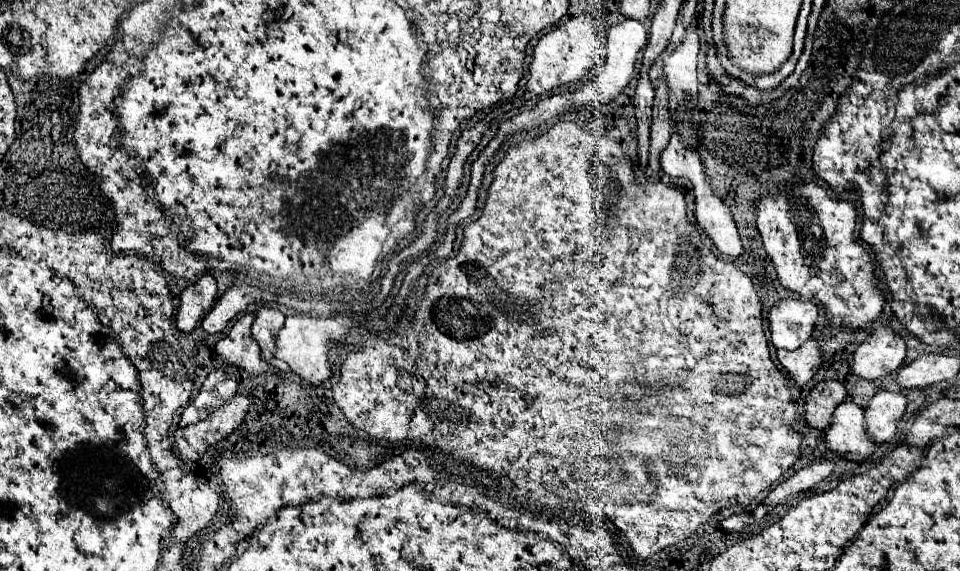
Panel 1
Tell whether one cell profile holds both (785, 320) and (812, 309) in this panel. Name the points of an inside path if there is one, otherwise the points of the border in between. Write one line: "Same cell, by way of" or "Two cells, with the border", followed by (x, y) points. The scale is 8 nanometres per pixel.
Same cell, by way of (800, 317)

